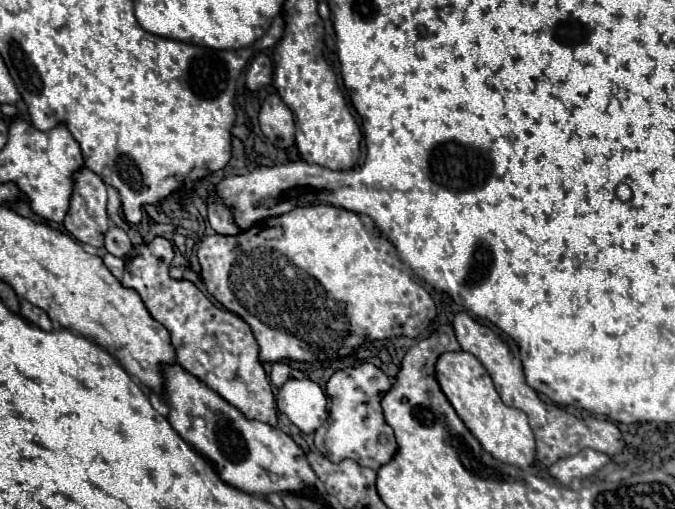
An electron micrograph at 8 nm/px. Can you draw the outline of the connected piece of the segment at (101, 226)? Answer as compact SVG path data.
M81 167L73 175L73 193L71 193L71 205L65 215L65 229L69 231L71 237L75 237L81 243L93 245L93 247L103 247L103 235L109 229L109 217L107 217L107 191L105 183L101 181L99 175L89 171L87 167Z

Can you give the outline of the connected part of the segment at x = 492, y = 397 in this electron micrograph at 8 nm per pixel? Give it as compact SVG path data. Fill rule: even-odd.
M451 351L451 353L439 355L435 363L435 377L441 391L457 411L457 415L463 419L467 429L479 439L481 447L487 453L491 453L495 459L503 463L511 463L517 467L529 467L533 463L535 437L527 423L527 415L519 409L507 407L501 401L489 373L471 353Z

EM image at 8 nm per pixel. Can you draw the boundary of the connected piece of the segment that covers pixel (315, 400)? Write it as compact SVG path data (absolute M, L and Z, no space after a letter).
M289 379L277 395L277 407L303 433L315 433L327 419L327 395L311 379Z

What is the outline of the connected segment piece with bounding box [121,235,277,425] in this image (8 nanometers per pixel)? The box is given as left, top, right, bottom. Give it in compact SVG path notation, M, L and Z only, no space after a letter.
M157 235L151 243L135 245L125 257L125 275L121 285L135 289L145 303L149 315L169 331L177 363L205 381L215 393L243 411L245 417L269 425L277 425L275 397L259 361L259 345L249 325L229 311L217 309L201 289L187 279L173 279L169 275L175 257L173 243Z

